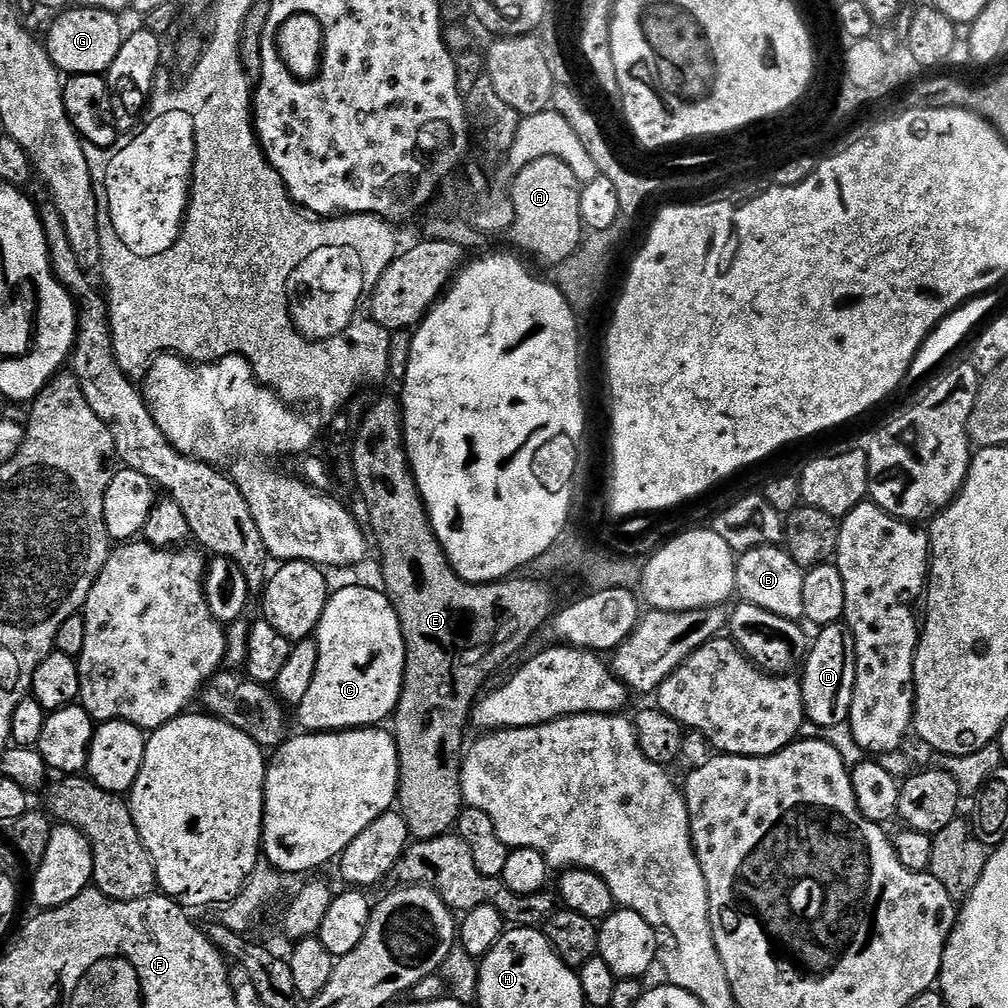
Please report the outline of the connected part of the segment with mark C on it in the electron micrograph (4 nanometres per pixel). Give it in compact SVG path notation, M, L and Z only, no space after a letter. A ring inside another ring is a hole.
M379 587L376 588L340 588L329 595L326 610L314 633L318 646L314 682L310 682L310 690L306 690L306 698L302 698L298 706L300 728L309 733L380 726L385 723L384 719L387 721L396 711L404 685L406 646L396 608L387 595Z

